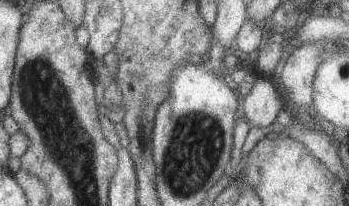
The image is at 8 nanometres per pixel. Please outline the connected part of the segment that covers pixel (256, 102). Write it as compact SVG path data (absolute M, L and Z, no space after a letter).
M258 75L253 78L253 88L244 97L241 108L251 126L268 127L276 122L284 102L282 91Z

